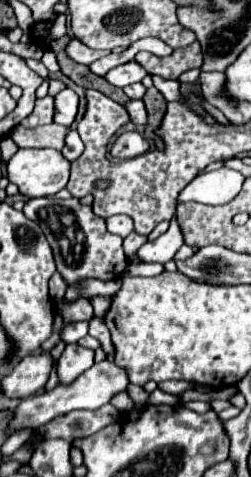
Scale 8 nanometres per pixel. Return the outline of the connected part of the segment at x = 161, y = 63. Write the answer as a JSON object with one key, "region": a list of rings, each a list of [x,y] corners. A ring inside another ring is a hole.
{"region":[[[193,42],[187,48],[177,48],[171,56],[165,56],[165,58],[153,56],[149,52],[139,52],[135,56],[135,62],[141,64],[149,74],[159,74],[163,78],[177,80],[185,70],[201,68],[203,54],[201,54],[201,46]]]}

